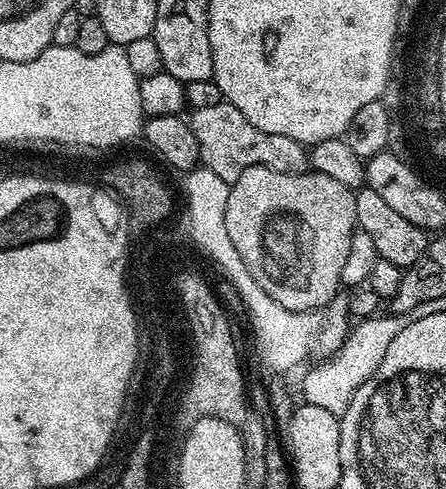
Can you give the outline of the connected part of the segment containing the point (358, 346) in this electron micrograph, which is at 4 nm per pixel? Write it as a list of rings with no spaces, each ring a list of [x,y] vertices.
[[[418,305],[415,309],[403,315],[402,313],[388,314],[379,318],[369,318],[350,329],[348,338],[343,346],[331,357],[318,361],[303,378],[304,401],[311,405],[320,406],[323,410],[340,417],[346,412],[353,392],[359,388],[378,369],[394,338],[403,330],[405,324],[427,318],[430,312],[425,312],[425,306]]]

